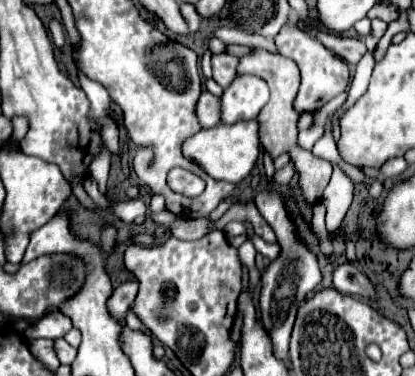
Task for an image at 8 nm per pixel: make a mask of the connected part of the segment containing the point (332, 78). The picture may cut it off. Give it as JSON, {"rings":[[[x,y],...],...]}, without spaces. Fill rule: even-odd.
{"rings":[[[287,21],[279,35],[275,37],[275,45],[277,45],[277,51],[283,55],[283,57],[289,57],[297,63],[299,71],[301,71],[301,87],[299,87],[299,93],[293,101],[293,107],[301,113],[305,111],[317,111],[321,109],[329,99],[333,99],[335,95],[343,93],[349,85],[349,69],[347,69],[347,63],[343,59],[339,59],[335,53],[331,53],[329,49],[325,49],[321,45],[319,39],[311,37],[309,33],[305,33],[295,21]]]}

